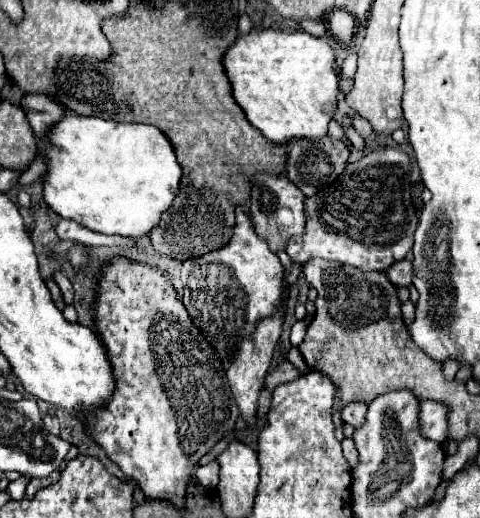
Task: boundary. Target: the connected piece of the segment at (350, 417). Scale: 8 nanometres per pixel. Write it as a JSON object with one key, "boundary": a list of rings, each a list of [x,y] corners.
{"boundary":[[[348,404],[344,410],[342,410],[342,420],[352,424],[354,428],[360,428],[366,420],[366,406],[364,404]]]}

